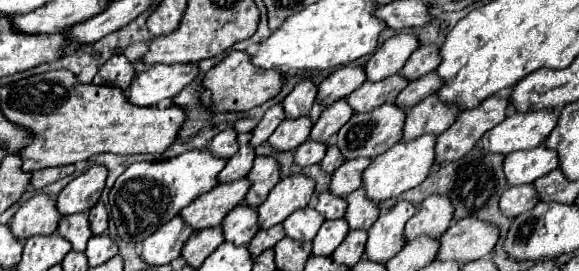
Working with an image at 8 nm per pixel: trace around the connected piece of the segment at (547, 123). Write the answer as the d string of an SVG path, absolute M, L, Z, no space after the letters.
M538 110L538 112L512 112L506 116L504 122L488 130L480 144L484 152L498 152L510 154L516 150L532 150L540 146L546 136L556 126L558 116L552 110Z

